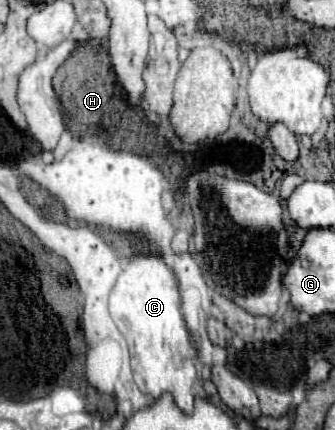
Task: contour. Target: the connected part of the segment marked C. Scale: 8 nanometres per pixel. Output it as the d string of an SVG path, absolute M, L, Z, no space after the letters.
M136 255L128 259L128 267L118 277L112 295L110 295L110 315L118 327L118 331L128 341L130 349L130 365L134 383L138 389L152 399L158 399L164 393L170 393L174 397L174 403L184 413L192 413L194 409L194 395L192 385L196 383L196 349L190 343L190 335L182 317L182 305L180 305L180 293L178 293L178 279L172 273L172 269L162 261L158 255Z

